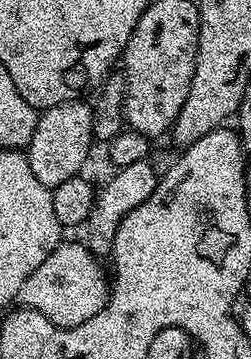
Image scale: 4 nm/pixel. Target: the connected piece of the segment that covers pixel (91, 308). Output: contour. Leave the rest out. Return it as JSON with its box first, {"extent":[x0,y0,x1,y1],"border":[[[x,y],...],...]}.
{"extent":[17,240,111,329],"border":[[[80,240],[68,241],[58,245],[47,259],[43,259],[43,264],[27,278],[17,296],[24,308],[47,315],[47,319],[51,319],[59,329],[74,329],[79,327],[79,323],[87,323],[91,315],[99,315],[109,302],[111,288],[110,278],[107,273],[105,277],[99,258]]]}

